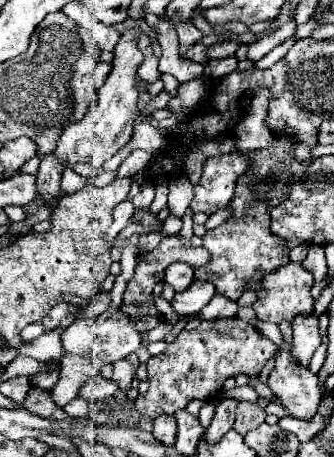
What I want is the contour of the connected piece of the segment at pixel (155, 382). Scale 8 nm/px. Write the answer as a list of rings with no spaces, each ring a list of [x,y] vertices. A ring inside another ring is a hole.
[[[238,317],[203,320],[198,328],[192,331],[180,331],[180,335],[168,345],[166,353],[148,359],[150,389],[144,395],[136,397],[134,407],[144,417],[152,419],[160,413],[172,415],[178,409],[184,409],[192,399],[212,399],[218,389],[222,389],[228,377],[236,377],[240,373],[248,375],[260,399],[272,403],[274,395],[270,393],[268,383],[260,379],[260,373],[268,359],[274,355],[274,351],[276,345],[268,337],[264,337],[258,329]],[[212,322],[218,324],[218,329],[212,327]]]

